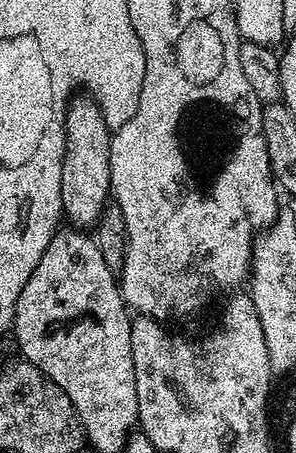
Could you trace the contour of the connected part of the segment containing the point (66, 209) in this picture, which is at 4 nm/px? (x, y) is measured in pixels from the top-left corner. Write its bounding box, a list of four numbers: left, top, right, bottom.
[62,95,112,227]

